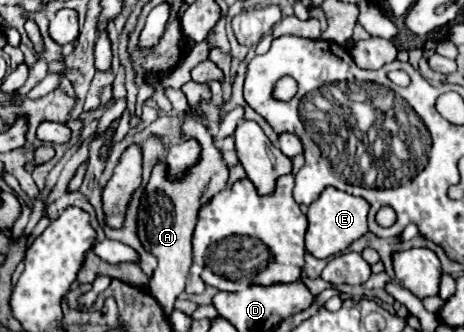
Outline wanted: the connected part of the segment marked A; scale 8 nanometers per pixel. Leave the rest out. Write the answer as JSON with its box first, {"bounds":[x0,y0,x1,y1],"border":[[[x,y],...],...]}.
{"bounds":[140,81,224,315],"border":[[[190,81],[190,83],[182,85],[182,91],[184,91],[184,95],[188,99],[188,105],[190,105],[190,109],[184,113],[182,125],[180,125],[182,141],[194,139],[194,141],[200,143],[200,149],[202,149],[200,151],[200,161],[196,165],[192,165],[192,169],[188,169],[188,173],[184,173],[184,177],[180,177],[180,181],[170,181],[168,179],[164,159],[160,159],[156,163],[156,167],[152,169],[152,181],[146,185],[146,201],[148,201],[146,205],[148,205],[148,211],[156,211],[156,209],[152,209],[154,205],[150,205],[150,197],[152,197],[152,201],[162,203],[162,205],[158,205],[158,209],[170,209],[172,215],[170,217],[166,217],[166,215],[156,217],[156,213],[154,215],[148,213],[146,229],[142,225],[142,231],[140,231],[142,247],[158,259],[158,267],[156,267],[152,279],[150,279],[150,293],[160,303],[160,307],[164,309],[166,315],[172,313],[176,297],[184,291],[186,277],[188,277],[190,267],[192,267],[192,243],[190,243],[190,239],[192,239],[192,233],[194,233],[194,227],[196,227],[198,209],[202,205],[202,193],[208,187],[212,175],[218,173],[220,169],[224,169],[222,153],[216,149],[208,127],[200,121],[200,101],[210,101],[212,99],[210,87],[206,83]]]}

